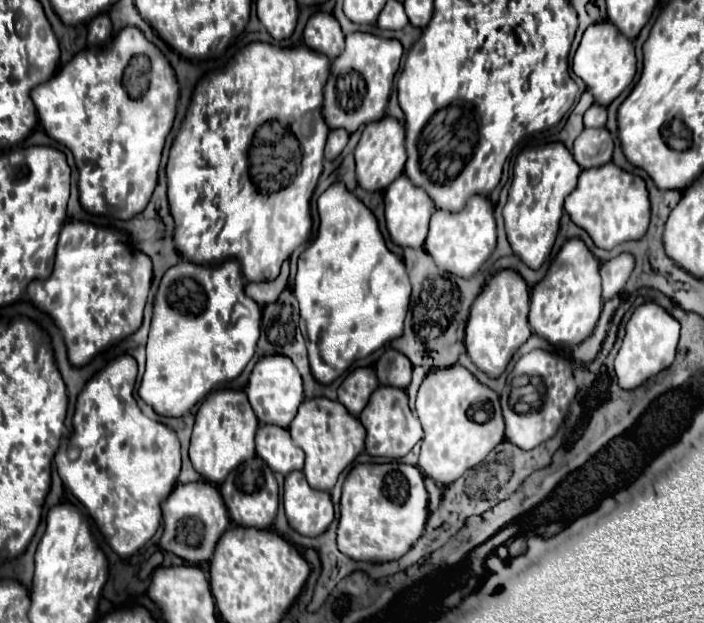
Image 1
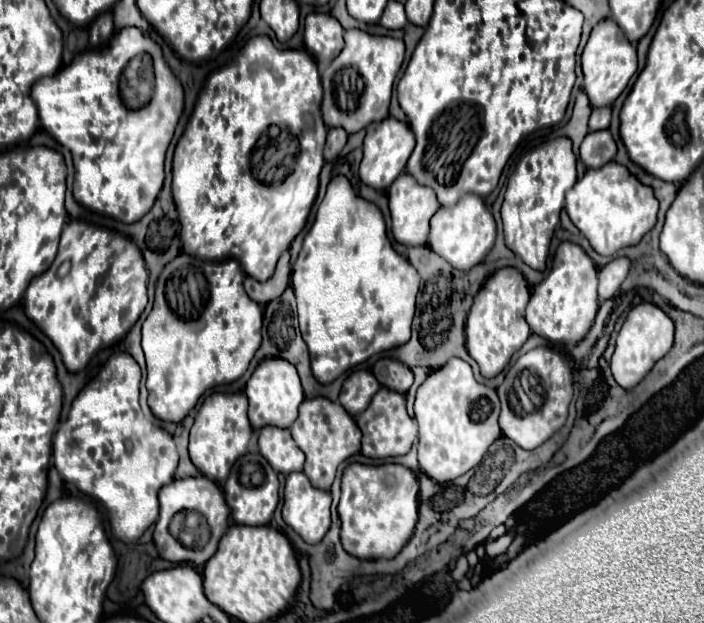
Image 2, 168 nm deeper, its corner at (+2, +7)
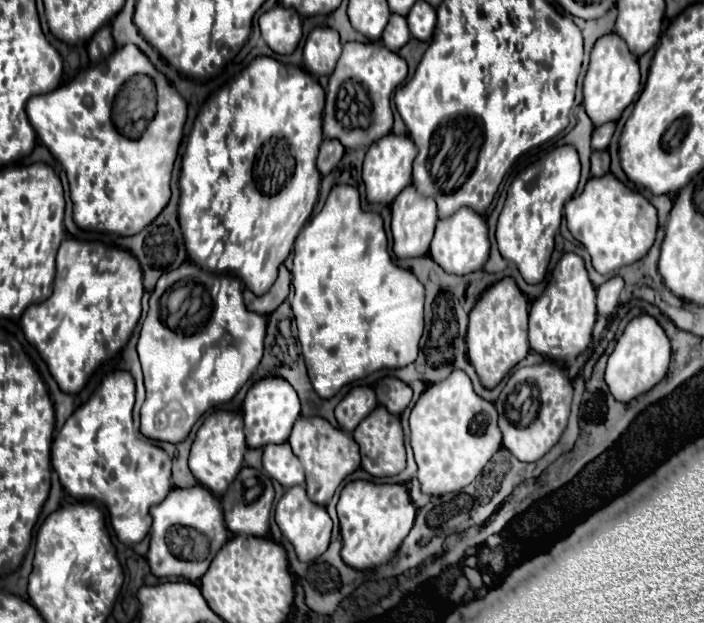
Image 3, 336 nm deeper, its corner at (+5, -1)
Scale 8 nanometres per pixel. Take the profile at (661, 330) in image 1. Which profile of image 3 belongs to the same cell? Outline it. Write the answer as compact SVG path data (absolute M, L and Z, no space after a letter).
M640 315L632 319L622 337L618 339L612 355L608 357L608 367L606 367L606 383L610 387L610 393L614 395L616 401L628 403L636 399L638 395L650 391L656 383L660 383L668 371L670 363L670 341L664 333L664 329L656 323L654 317L650 315Z

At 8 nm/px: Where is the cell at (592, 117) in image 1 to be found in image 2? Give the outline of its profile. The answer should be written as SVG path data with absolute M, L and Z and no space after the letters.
M595 107L591 111L591 117L589 117L589 129L591 131L607 129L609 121L611 121L611 109L609 107Z

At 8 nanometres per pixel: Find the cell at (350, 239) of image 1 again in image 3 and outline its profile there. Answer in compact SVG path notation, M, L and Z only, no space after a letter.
M334 185L326 203L324 203L324 207L322 207L322 211L302 227L302 231L300 231L300 235L296 237L296 243L294 243L292 279L294 279L294 299L292 299L290 305L292 305L296 325L298 325L298 339L300 339L300 345L302 345L302 357L306 361L310 381L312 381L316 393L322 399L334 397L344 385L350 385L358 379L364 379L374 371L400 369L400 367L406 367L406 365L416 361L416 355L418 355L418 349L420 349L418 343L420 343L420 337L424 333L424 285L416 279L416 275L412 275L412 271L402 269L402 267L392 263L390 253L388 253L388 239L386 239L382 217L378 213L362 211L360 193L358 193L356 187L352 187L352 185Z

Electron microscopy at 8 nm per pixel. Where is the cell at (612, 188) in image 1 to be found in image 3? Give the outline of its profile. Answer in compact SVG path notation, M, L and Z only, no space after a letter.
M612 173L592 177L584 191L566 203L564 215L570 233L586 247L592 257L592 265L600 275L608 275L642 259L656 239L658 219L654 205L644 195L620 183Z

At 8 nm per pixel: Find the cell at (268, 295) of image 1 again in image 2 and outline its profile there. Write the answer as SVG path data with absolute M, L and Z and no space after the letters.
M285 251L277 263L277 269L273 273L271 279L267 281L257 281L251 277L245 277L245 291L247 295L251 295L251 299L255 299L259 305L267 305L269 301L277 299L287 283L289 283L289 275L291 275L291 265L289 265L289 251Z

